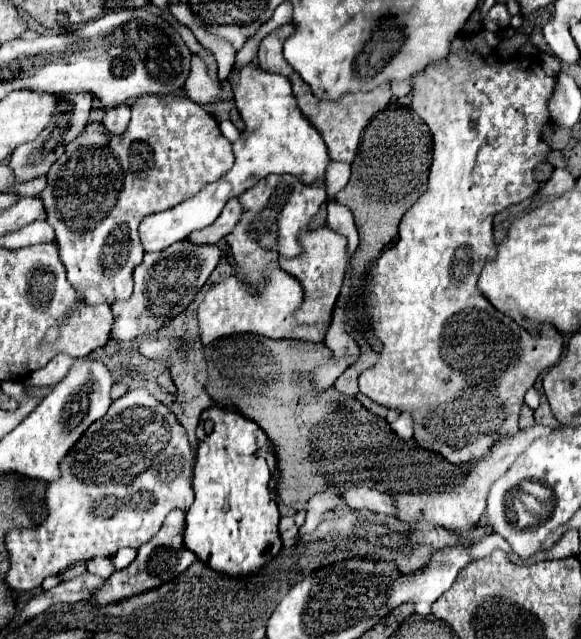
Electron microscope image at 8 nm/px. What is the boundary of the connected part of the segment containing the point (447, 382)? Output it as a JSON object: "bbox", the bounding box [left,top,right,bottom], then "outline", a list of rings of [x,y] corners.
{"bbox":[360,34,564,464],"outline":[[[476,34],[476,36],[466,38],[466,40],[456,38],[452,42],[450,56],[446,56],[444,60],[432,62],[430,68],[424,70],[424,74],[414,78],[412,86],[414,86],[414,90],[412,90],[414,100],[412,100],[410,108],[428,124],[428,128],[432,132],[434,158],[432,158],[432,168],[430,168],[430,176],[428,176],[428,188],[416,200],[416,204],[404,214],[404,218],[400,222],[398,242],[370,266],[372,278],[368,284],[368,292],[370,292],[370,300],[372,300],[370,302],[372,304],[372,326],[374,326],[376,336],[382,340],[382,354],[370,370],[364,370],[360,374],[360,392],[370,396],[374,402],[378,402],[382,406],[392,406],[398,412],[412,414],[414,440],[422,448],[442,454],[452,464],[464,464],[464,462],[474,462],[474,460],[482,458],[490,450],[490,446],[496,440],[500,440],[502,436],[518,432],[518,412],[524,404],[524,394],[534,386],[538,374],[544,368],[550,368],[550,364],[558,362],[558,358],[562,354],[562,346],[564,346],[562,334],[558,334],[554,328],[546,326],[542,330],[542,334],[538,334],[538,336],[530,334],[528,330],[518,326],[512,318],[504,316],[492,304],[488,304],[488,300],[476,288],[482,266],[486,264],[488,258],[496,256],[496,246],[494,246],[494,238],[492,238],[492,218],[496,216],[496,212],[500,212],[512,204],[518,204],[518,202],[526,200],[528,196],[534,196],[534,192],[538,190],[538,182],[534,180],[532,170],[538,162],[544,160],[544,154],[550,150],[548,144],[540,138],[540,134],[542,134],[544,124],[548,124],[548,108],[546,106],[548,106],[548,100],[552,96],[552,90],[554,90],[554,78],[544,74],[538,60],[516,58],[508,64],[498,64],[494,60],[494,56],[490,54],[490,46],[486,46],[486,42]]]}

